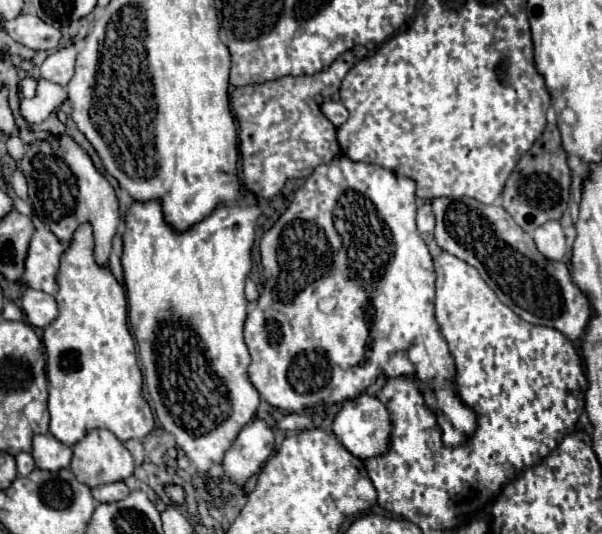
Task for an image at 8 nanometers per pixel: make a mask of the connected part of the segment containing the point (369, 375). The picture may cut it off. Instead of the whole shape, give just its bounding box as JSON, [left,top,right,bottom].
[244,157,478,447]

